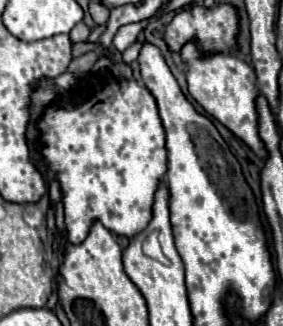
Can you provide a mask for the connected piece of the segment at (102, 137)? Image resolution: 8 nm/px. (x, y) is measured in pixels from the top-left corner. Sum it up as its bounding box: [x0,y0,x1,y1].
[40,74,166,244]

